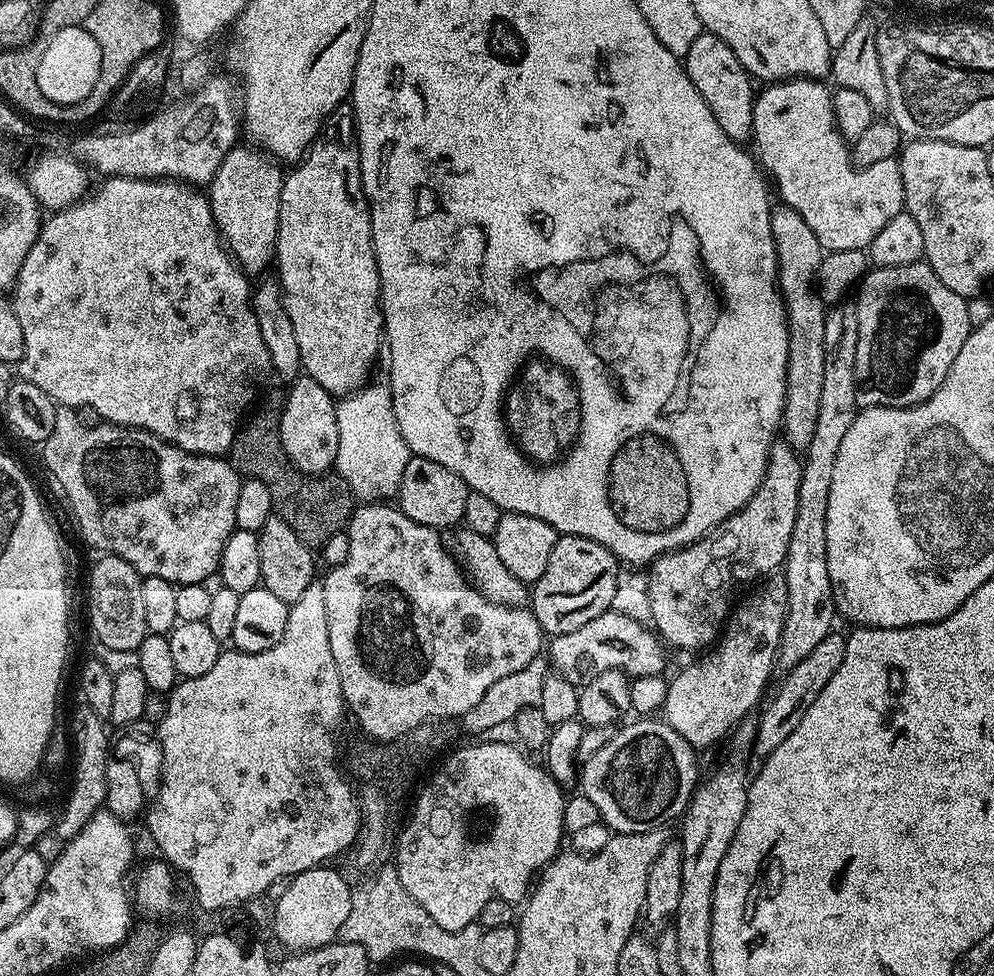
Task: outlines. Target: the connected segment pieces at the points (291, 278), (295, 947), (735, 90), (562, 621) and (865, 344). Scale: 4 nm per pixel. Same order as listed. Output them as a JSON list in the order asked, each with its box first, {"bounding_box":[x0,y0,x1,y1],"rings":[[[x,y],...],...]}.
[{"bounding_box":[274,110,384,398],"rings":[[[337,110],[327,117],[319,136],[312,141],[308,151],[295,165],[296,168],[284,177],[282,194],[280,195],[280,209],[278,210],[278,238],[276,239],[276,254],[274,268],[280,271],[278,283],[284,294],[286,314],[290,314],[290,323],[294,326],[294,338],[298,342],[300,351],[300,367],[322,390],[326,390],[334,398],[351,396],[369,383],[368,375],[372,372],[372,363],[376,355],[382,352],[382,329],[384,317],[380,310],[380,271],[376,265],[376,255],[372,245],[372,211],[368,208],[368,200],[364,197],[364,183],[360,181],[360,149],[356,143],[356,125],[353,117],[347,111]]]},{"bounding_box":[271,866,350,953],"rings":[[[321,866],[311,868],[302,874],[291,877],[283,885],[284,893],[276,900],[276,912],[271,913],[271,927],[274,929],[274,936],[277,940],[288,947],[293,953],[313,952],[315,948],[321,948],[333,943],[343,933],[346,914],[350,914],[350,890],[344,881],[343,871],[332,869],[332,866]]]},{"bounding_box":[682,30,756,141],"rings":[[[704,30],[698,38],[694,38],[690,50],[682,57],[682,63],[690,82],[694,82],[698,94],[702,94],[714,118],[718,118],[718,126],[726,130],[731,140],[751,141],[753,139],[754,106],[756,105],[754,91],[752,92],[754,80],[742,66],[742,62],[738,62],[734,50],[730,50],[730,46],[726,46],[726,42],[722,42],[722,38],[718,38],[713,32]]]},{"bounding_box":[530,535,622,637],"rings":[[[561,535],[550,553],[550,562],[546,562],[546,571],[530,588],[530,607],[538,618],[541,628],[549,637],[558,634],[570,634],[570,630],[578,630],[578,626],[586,626],[590,618],[598,618],[598,614],[609,611],[614,602],[614,590],[618,590],[618,578],[622,571],[621,561],[606,546],[581,536]]]},{"bounding_box":[854,262,973,408],"rings":[[[921,262],[910,266],[890,266],[889,268],[873,267],[858,285],[860,297],[854,300],[858,314],[858,354],[856,355],[856,402],[860,408],[913,408],[915,404],[924,404],[942,386],[946,374],[950,374],[950,366],[954,366],[954,358],[958,358],[958,350],[962,350],[962,342],[973,330],[968,313],[968,300],[954,294],[950,286],[942,283],[942,278],[934,274],[934,270]]]}]

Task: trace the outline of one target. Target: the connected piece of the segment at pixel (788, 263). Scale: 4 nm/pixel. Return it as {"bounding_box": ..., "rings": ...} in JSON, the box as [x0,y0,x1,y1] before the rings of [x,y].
{"bounding_box":[770,206,826,454],"rings":[[[787,206],[773,207],[770,230],[776,247],[776,278],[784,309],[788,315],[788,365],[786,366],[786,394],[782,434],[793,450],[802,454],[814,438],[818,423],[818,405],[822,398],[822,373],[826,367],[826,305],[820,297],[820,264],[826,250],[818,242],[814,230],[806,226],[802,214]]]}

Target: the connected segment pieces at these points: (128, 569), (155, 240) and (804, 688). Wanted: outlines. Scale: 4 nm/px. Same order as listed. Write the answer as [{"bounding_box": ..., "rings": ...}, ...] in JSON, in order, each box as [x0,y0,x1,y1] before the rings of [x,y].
[{"bounding_box":[88,555,150,651],"rings":[[[101,555],[88,572],[88,624],[97,636],[99,647],[113,650],[136,651],[150,635],[146,626],[146,614],[142,607],[142,577],[120,556]]]},{"bounding_box":[10,176,272,456],"rings":[[[109,176],[103,183],[104,185],[97,192],[95,189],[87,198],[77,200],[76,203],[68,208],[64,208],[60,212],[51,213],[43,221],[34,246],[30,246],[30,254],[26,254],[26,258],[18,270],[14,291],[11,293],[10,299],[14,306],[14,314],[18,314],[18,322],[22,326],[22,334],[26,334],[26,350],[24,351],[23,360],[18,365],[19,371],[24,371],[21,372],[23,379],[29,380],[34,386],[38,386],[38,390],[46,390],[48,397],[55,400],[57,405],[77,410],[93,408],[100,415],[97,417],[101,421],[122,424],[126,428],[144,428],[150,434],[167,440],[169,444],[178,446],[182,450],[192,452],[195,456],[224,456],[231,449],[246,413],[253,407],[251,404],[252,399],[256,396],[256,391],[263,386],[264,379],[270,376],[272,372],[270,354],[266,352],[266,342],[262,342],[262,330],[258,330],[258,318],[254,318],[254,310],[252,309],[252,301],[250,299],[249,277],[240,271],[239,264],[232,259],[232,253],[224,247],[224,242],[220,239],[220,231],[216,229],[212,207],[207,195],[203,191],[193,190],[189,185],[174,180],[139,180],[138,178],[130,178],[129,176]]]},{"bounding_box":[754,635,848,757],"rings":[[[843,635],[827,636],[822,642],[818,642],[818,646],[814,646],[814,650],[810,650],[810,654],[806,654],[806,658],[802,658],[802,662],[798,662],[798,666],[787,669],[783,673],[784,681],[781,682],[776,697],[768,705],[765,703],[758,712],[754,745],[757,757],[768,756],[775,748],[782,746],[782,742],[786,742],[786,738],[790,738],[790,734],[794,734],[801,714],[807,710],[810,702],[814,702],[814,698],[818,698],[818,694],[822,694],[822,690],[830,682],[830,678],[834,678],[834,670],[838,670],[838,666],[842,666],[842,658],[846,658],[847,645],[848,641]]]}]

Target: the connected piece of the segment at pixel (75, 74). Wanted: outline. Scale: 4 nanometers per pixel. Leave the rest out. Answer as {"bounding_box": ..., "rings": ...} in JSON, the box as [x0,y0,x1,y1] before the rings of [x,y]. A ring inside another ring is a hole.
{"bounding_box":[36,26,102,104],"rings":[[[66,26],[43,45],[41,60],[36,62],[36,81],[50,104],[77,104],[94,90],[102,70],[102,50],[84,26]]]}

